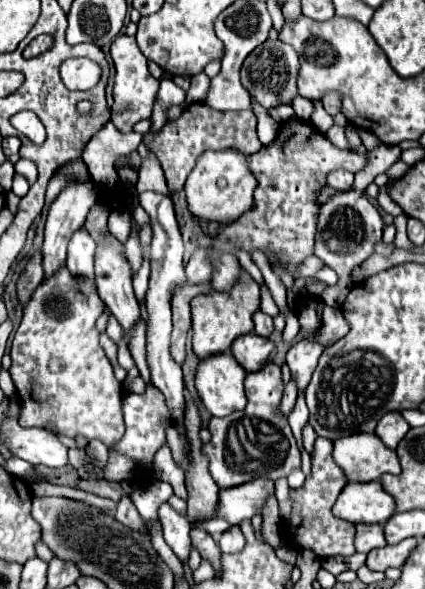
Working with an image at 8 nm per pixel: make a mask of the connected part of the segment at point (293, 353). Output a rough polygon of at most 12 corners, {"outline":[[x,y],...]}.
{"outline":[[298,339],[288,349],[286,363],[300,391],[310,383],[322,347]]}

